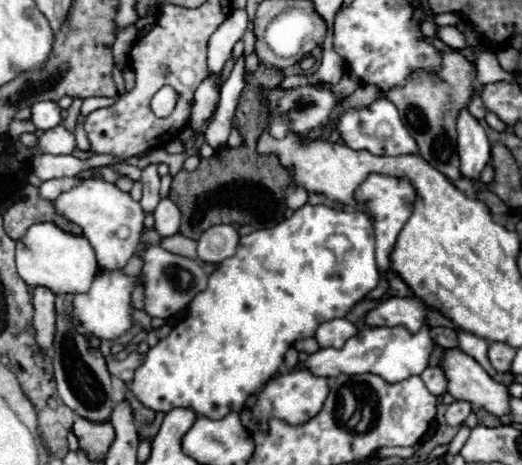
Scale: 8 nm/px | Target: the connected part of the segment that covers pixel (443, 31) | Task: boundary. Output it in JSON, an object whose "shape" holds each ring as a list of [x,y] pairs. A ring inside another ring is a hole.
{"shape":[[[438,26],[436,30],[438,30],[438,38],[440,38],[446,46],[450,46],[450,48],[454,48],[454,50],[468,48],[468,44],[466,44],[466,40],[464,40],[464,34],[462,34],[456,26]]]}

